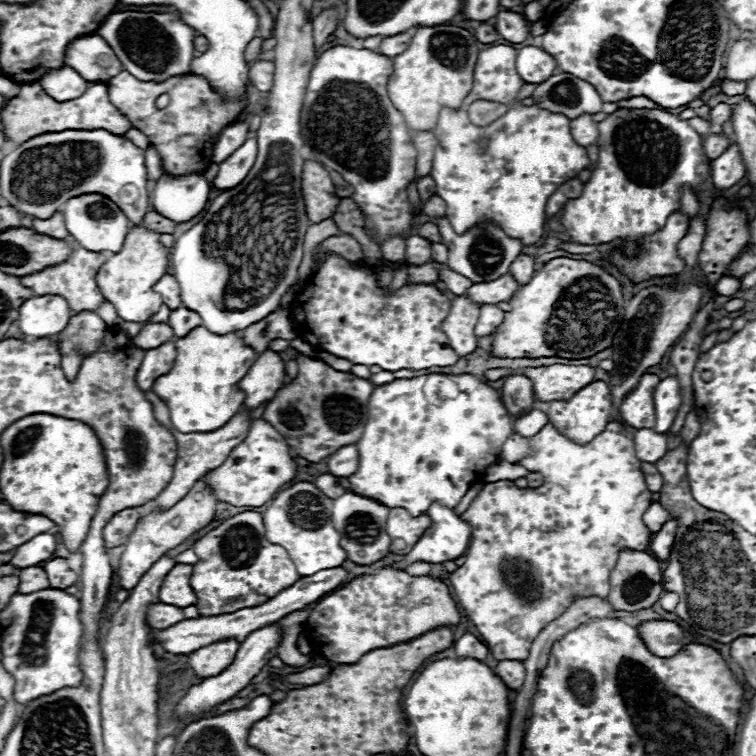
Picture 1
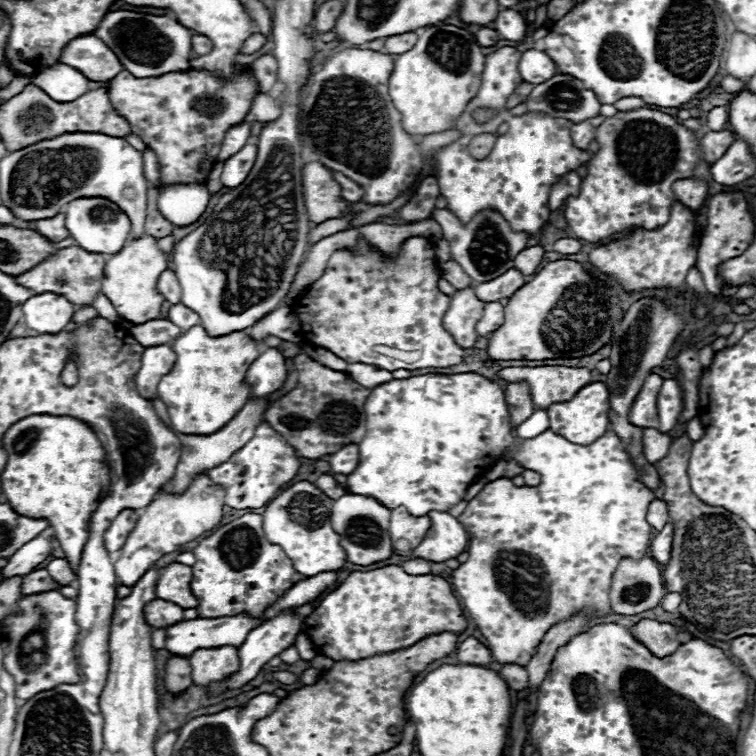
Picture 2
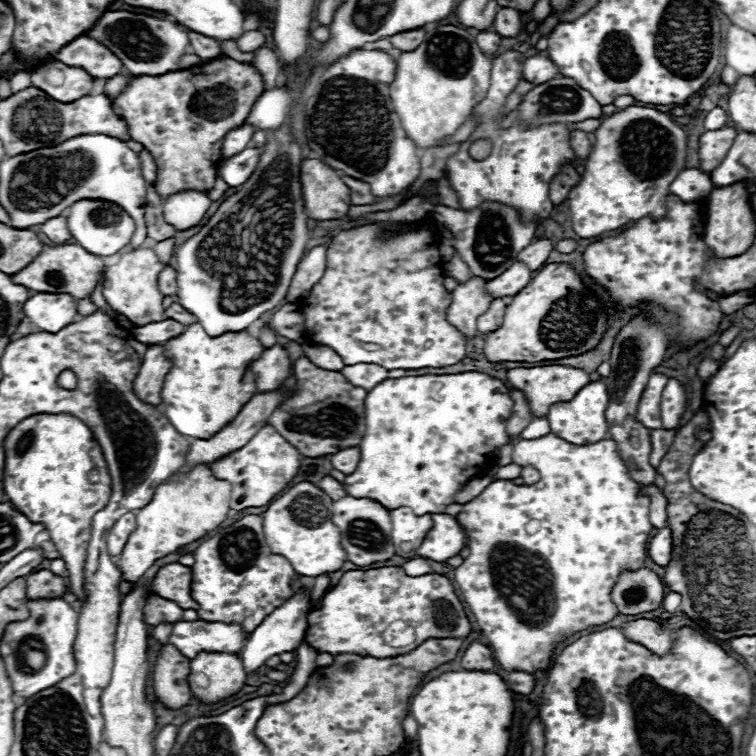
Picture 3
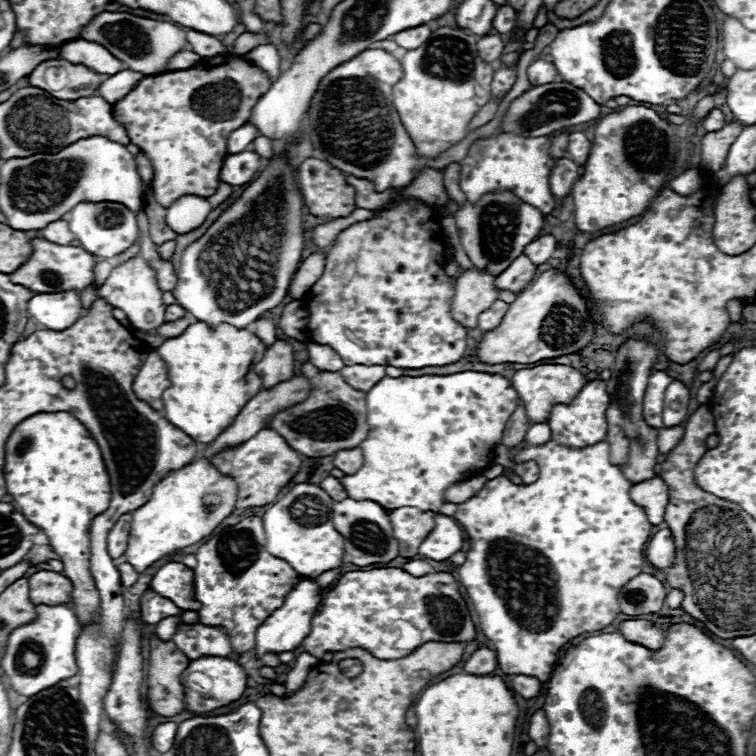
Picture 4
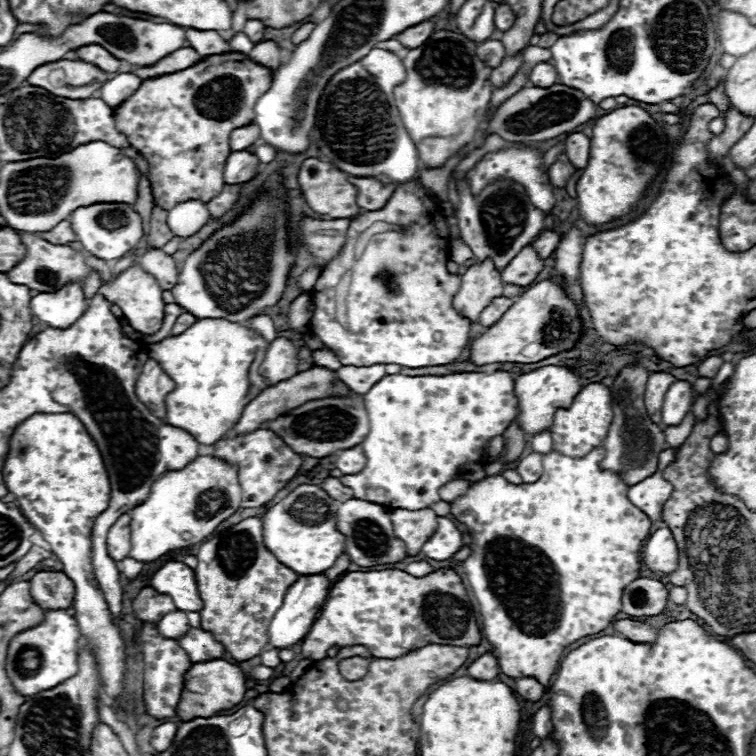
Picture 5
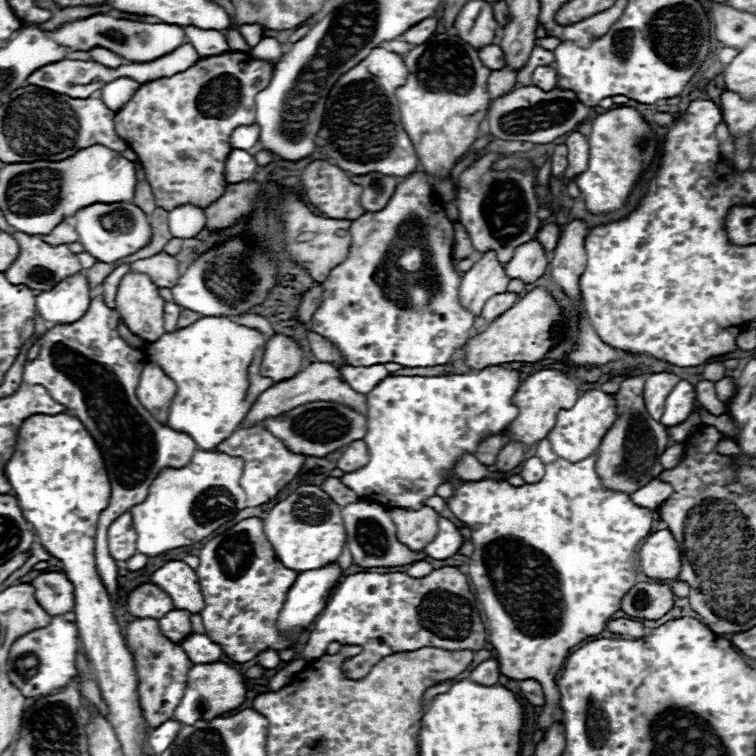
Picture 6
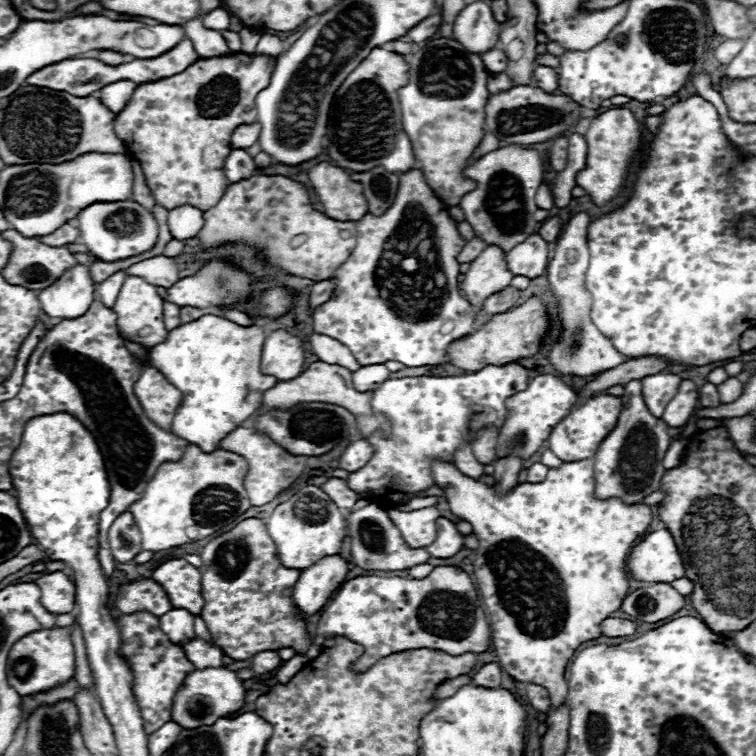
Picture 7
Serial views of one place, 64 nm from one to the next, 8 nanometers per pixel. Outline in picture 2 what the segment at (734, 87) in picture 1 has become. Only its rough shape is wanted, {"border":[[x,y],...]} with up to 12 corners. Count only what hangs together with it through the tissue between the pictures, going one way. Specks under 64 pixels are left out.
{"border":[[726,74],[721,87],[728,94],[738,94],[746,88],[746,82]]}

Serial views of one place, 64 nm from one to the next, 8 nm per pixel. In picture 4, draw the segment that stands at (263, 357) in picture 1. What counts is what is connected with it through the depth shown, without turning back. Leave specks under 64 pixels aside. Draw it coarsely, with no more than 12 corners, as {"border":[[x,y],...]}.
{"border":[[276,340],[254,364],[262,388],[294,376],[294,350]]}

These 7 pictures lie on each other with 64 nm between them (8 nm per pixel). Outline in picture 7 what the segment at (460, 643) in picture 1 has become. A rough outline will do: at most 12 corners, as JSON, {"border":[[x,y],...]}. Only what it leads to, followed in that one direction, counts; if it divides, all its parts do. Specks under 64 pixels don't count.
{"border":[[496,662],[484,664],[472,682],[498,688],[502,670]]}

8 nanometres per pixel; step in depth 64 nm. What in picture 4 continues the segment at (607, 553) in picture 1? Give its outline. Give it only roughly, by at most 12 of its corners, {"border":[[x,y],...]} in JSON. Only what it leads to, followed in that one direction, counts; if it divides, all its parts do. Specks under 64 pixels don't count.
{"border":[[610,444],[458,504],[504,674],[606,628],[652,524]]}

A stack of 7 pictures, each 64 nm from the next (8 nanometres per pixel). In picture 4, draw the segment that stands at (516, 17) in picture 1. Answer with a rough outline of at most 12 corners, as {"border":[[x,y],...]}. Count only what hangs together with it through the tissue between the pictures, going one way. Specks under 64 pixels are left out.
{"border":[[500,6],[494,16],[494,30],[510,34],[516,28],[516,12]]}

